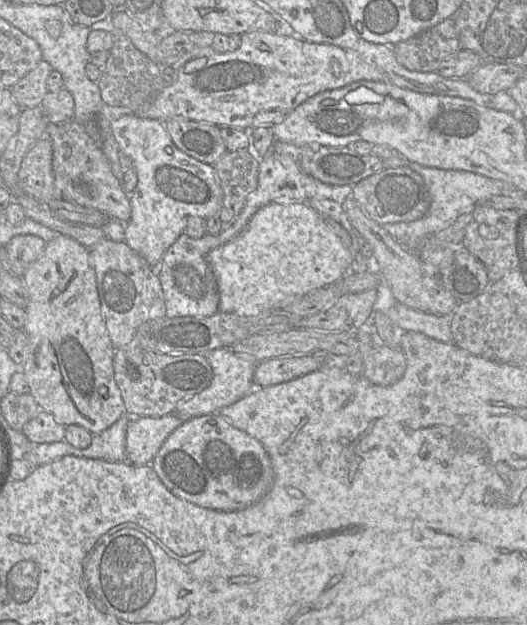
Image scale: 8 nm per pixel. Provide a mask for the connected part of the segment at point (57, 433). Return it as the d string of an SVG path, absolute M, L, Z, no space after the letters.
M40 410L21 431L32 443L49 443L65 440L65 430L66 426L58 423L51 413Z

